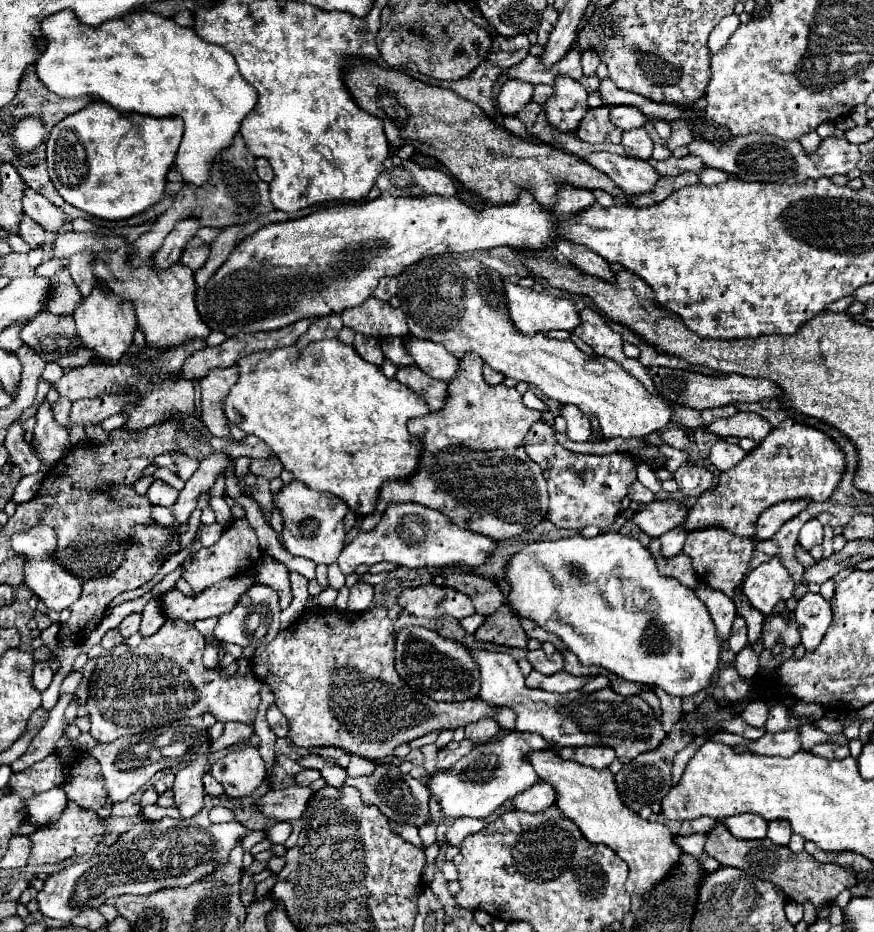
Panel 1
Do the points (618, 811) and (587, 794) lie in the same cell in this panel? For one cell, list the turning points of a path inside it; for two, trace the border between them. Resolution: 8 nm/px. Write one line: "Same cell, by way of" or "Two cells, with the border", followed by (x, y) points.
Same cell, by way of (602, 802)

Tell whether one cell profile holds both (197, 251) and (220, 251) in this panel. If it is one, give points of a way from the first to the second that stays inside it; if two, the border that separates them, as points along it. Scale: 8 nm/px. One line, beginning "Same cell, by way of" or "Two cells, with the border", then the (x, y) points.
Two cells, with the border (194, 271), (199, 270), (208, 261), (209, 253), (211, 250), (210, 244)

